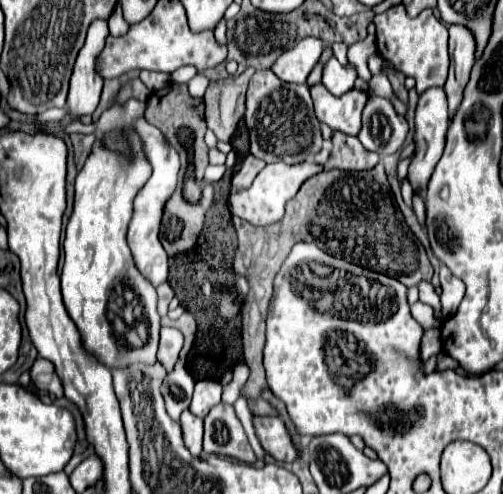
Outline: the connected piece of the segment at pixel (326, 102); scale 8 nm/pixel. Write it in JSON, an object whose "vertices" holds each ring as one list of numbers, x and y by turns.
{"vertices":[[317,84,311,88,311,98,315,106,315,116,325,122,331,130,341,130,345,134,357,136,361,128,361,112,367,102,367,94,359,90,349,90,343,96,333,96,325,86]]}

